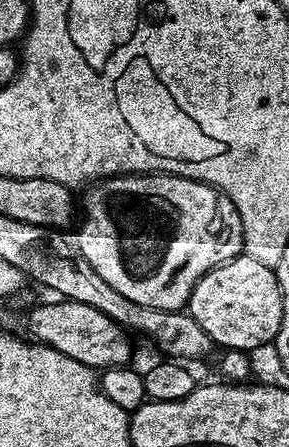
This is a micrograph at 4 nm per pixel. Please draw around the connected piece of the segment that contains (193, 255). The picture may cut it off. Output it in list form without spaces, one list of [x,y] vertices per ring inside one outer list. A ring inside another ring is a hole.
[[[140,173],[100,180],[87,191],[81,197],[79,234],[75,237],[78,256],[87,261],[105,283],[121,291],[125,299],[133,299],[133,303],[154,309],[182,310],[193,287],[207,272],[244,252],[241,215],[237,215],[237,207],[200,181],[174,177],[172,173]]]

